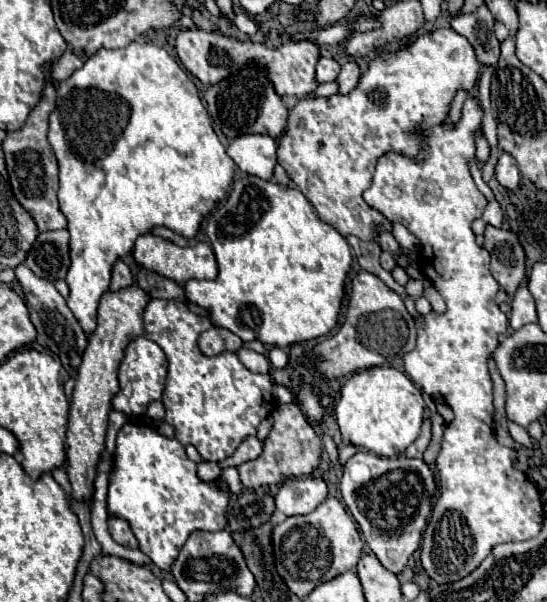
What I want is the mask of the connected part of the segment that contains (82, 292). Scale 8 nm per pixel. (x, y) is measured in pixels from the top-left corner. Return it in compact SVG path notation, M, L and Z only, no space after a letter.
M132 42L120 50L100 50L94 56L90 56L84 62L84 66L80 70L76 70L68 80L60 82L56 108L50 114L48 140L50 140L50 146L58 158L58 164L60 164L58 200L60 200L62 214L68 218L68 232L70 232L70 260L72 260L72 264L70 264L70 270L66 274L66 284L70 288L68 308L76 316L80 328L84 328L86 336L90 336L96 328L96 308L98 308L100 296L110 286L110 272L112 272L114 262L120 256L130 254L136 238L140 234L150 232L154 226L166 226L184 238L194 238L198 228L200 228L202 218L212 210L218 200L222 200L230 192L232 178L234 178L234 160L226 154L226 148L220 144L216 132L212 130L210 116L208 116L206 108L202 106L202 100L198 96L198 88L188 78L188 74L180 68L180 64L164 48L160 48L156 44L144 44L144 42Z

